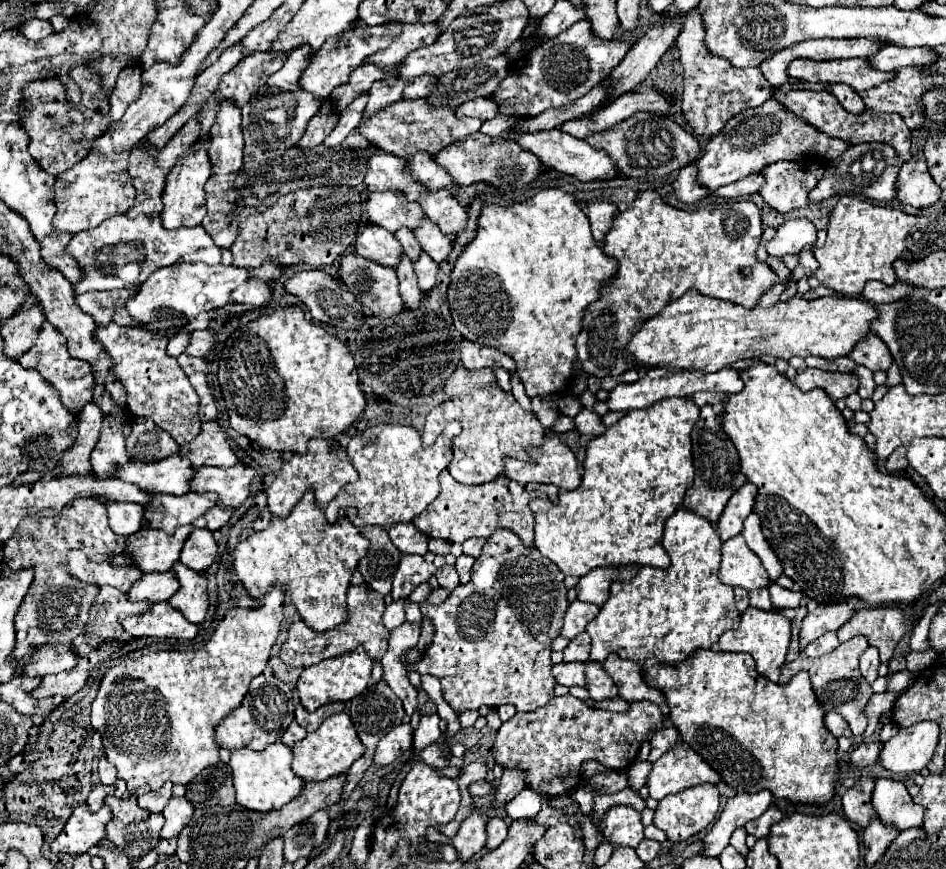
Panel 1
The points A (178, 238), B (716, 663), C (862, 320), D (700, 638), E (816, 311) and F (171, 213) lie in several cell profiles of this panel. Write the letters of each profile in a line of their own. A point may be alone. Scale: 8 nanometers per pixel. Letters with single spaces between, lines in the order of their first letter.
A
B
C E
D
F

